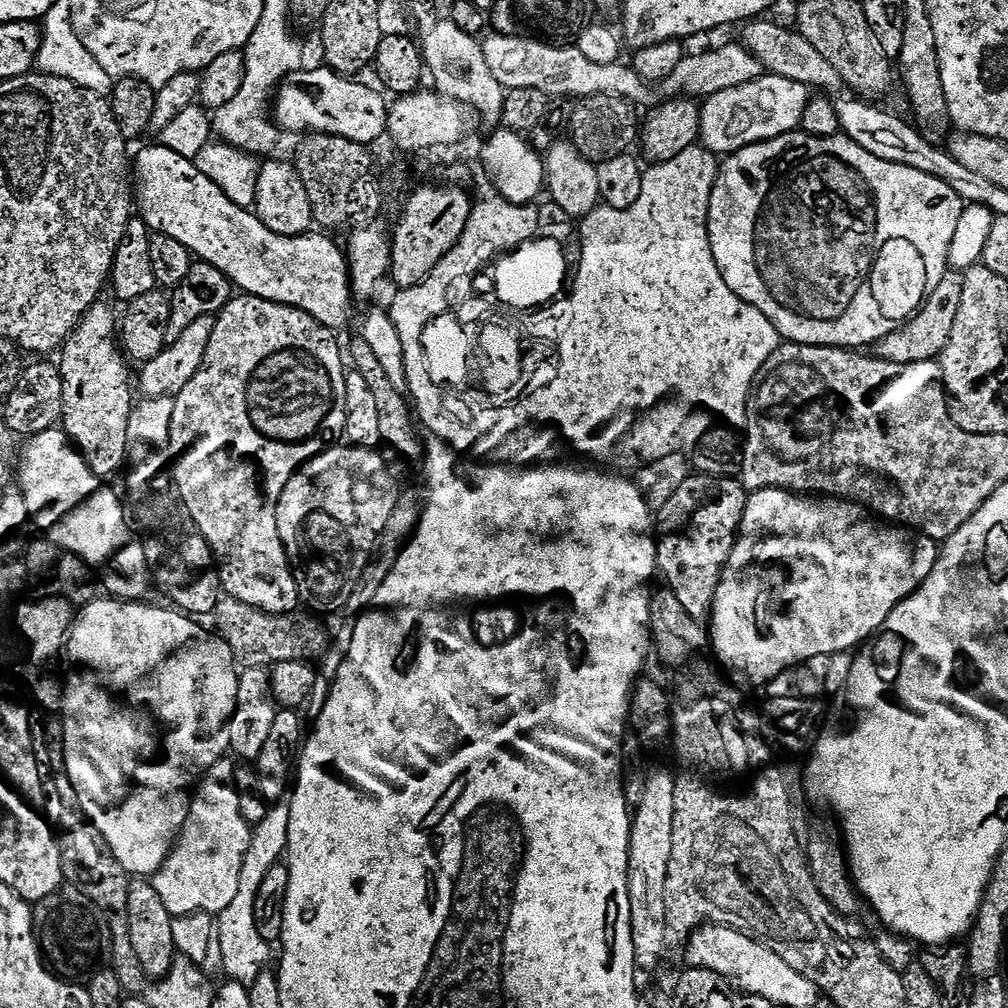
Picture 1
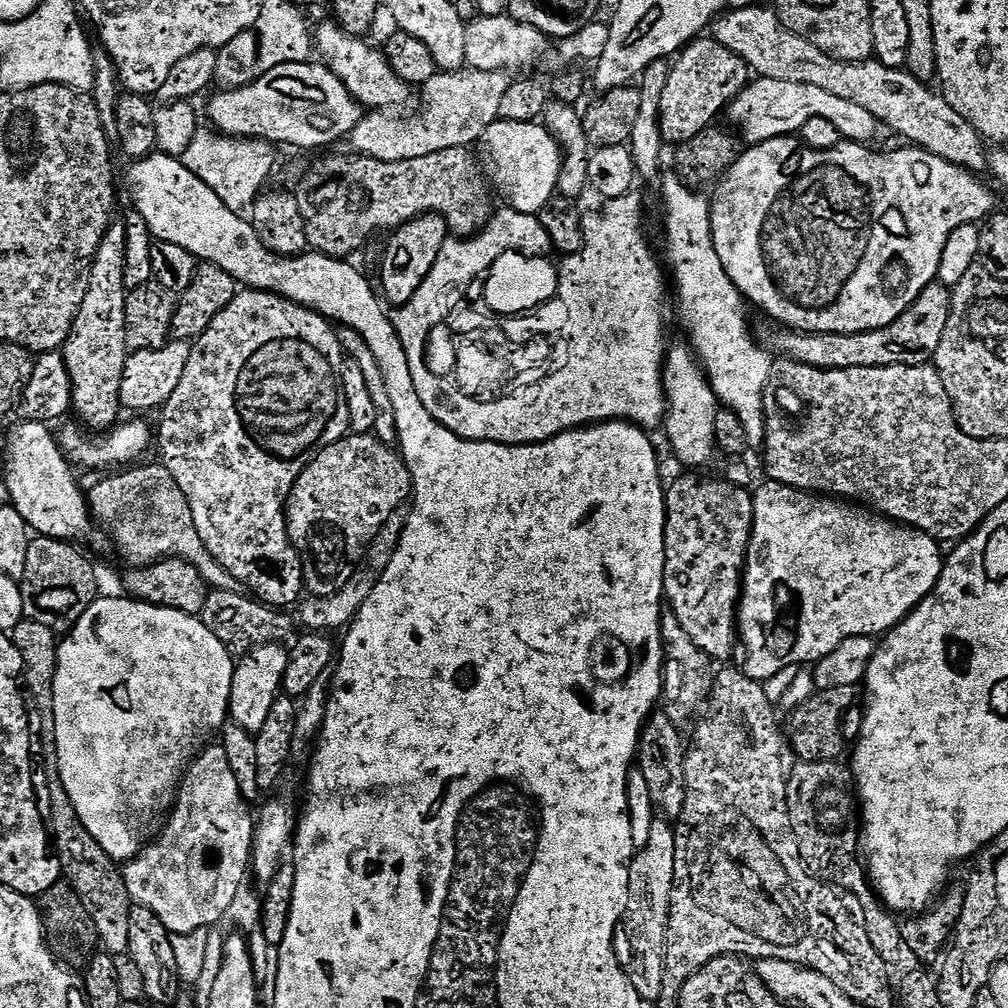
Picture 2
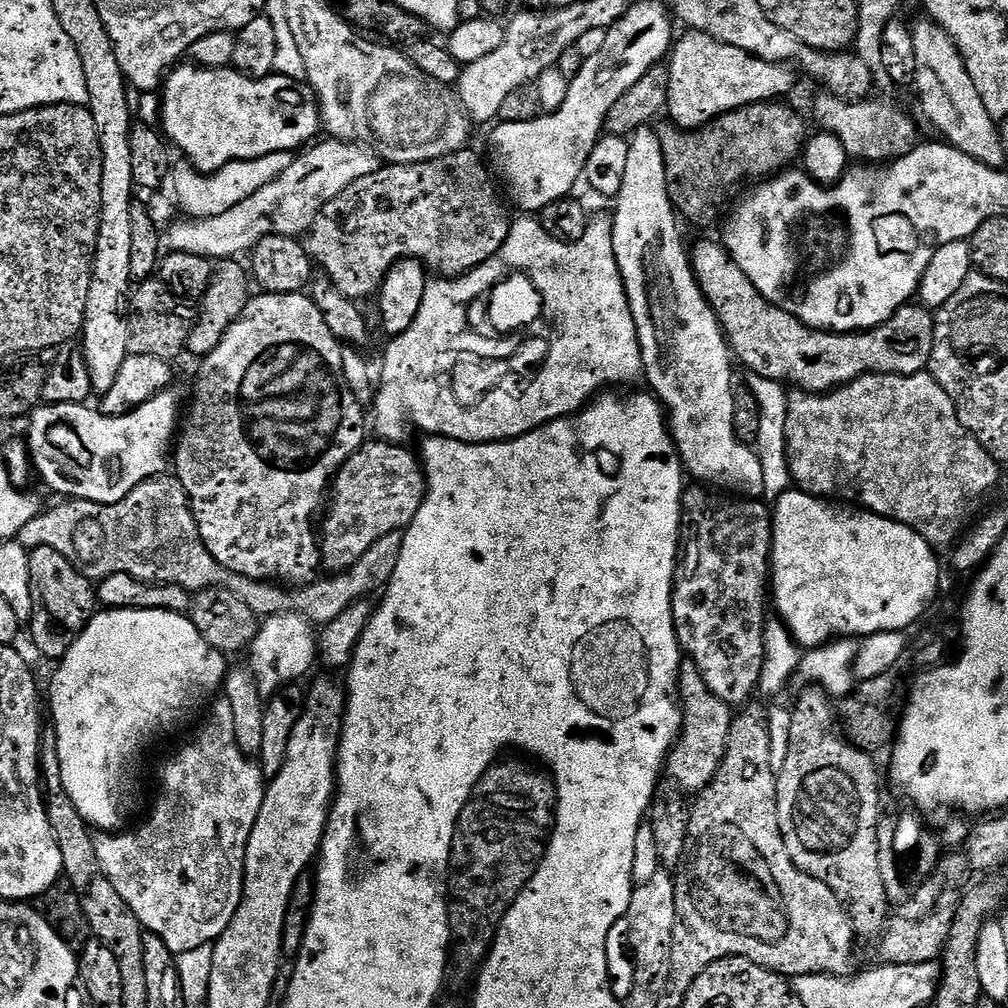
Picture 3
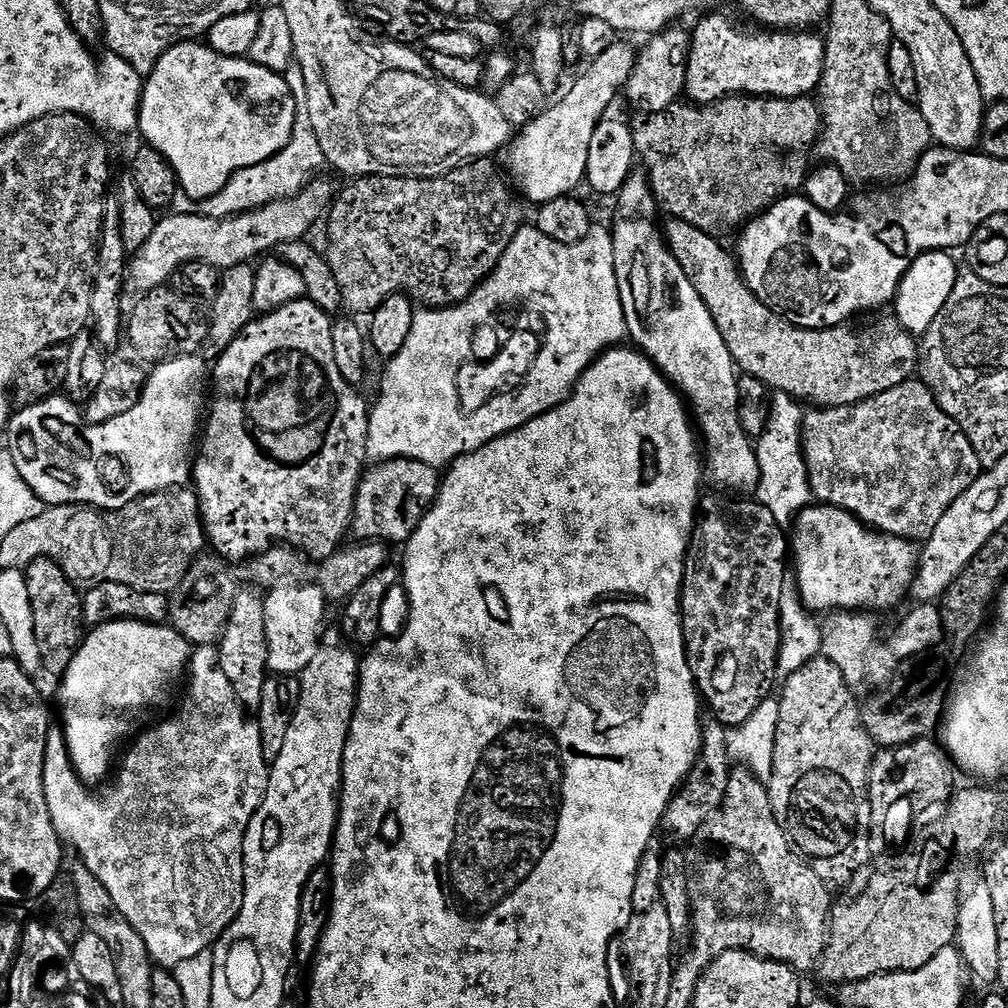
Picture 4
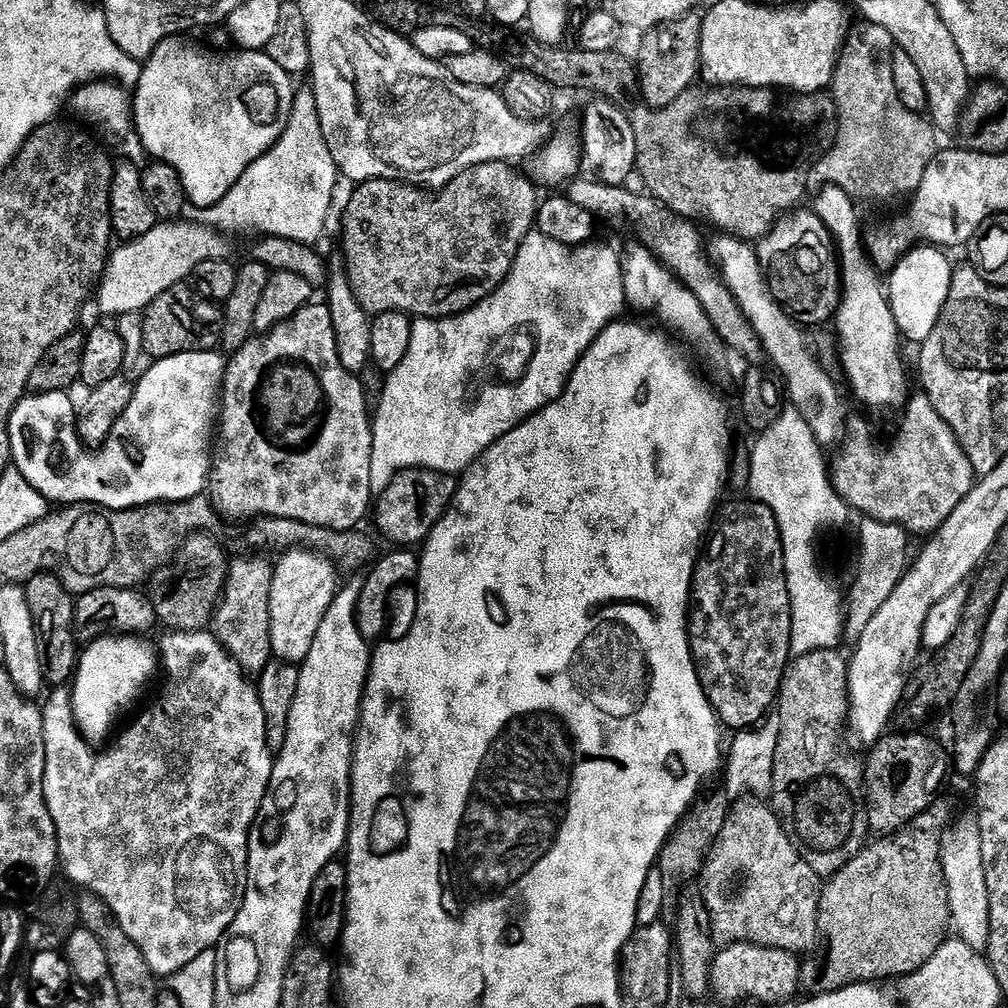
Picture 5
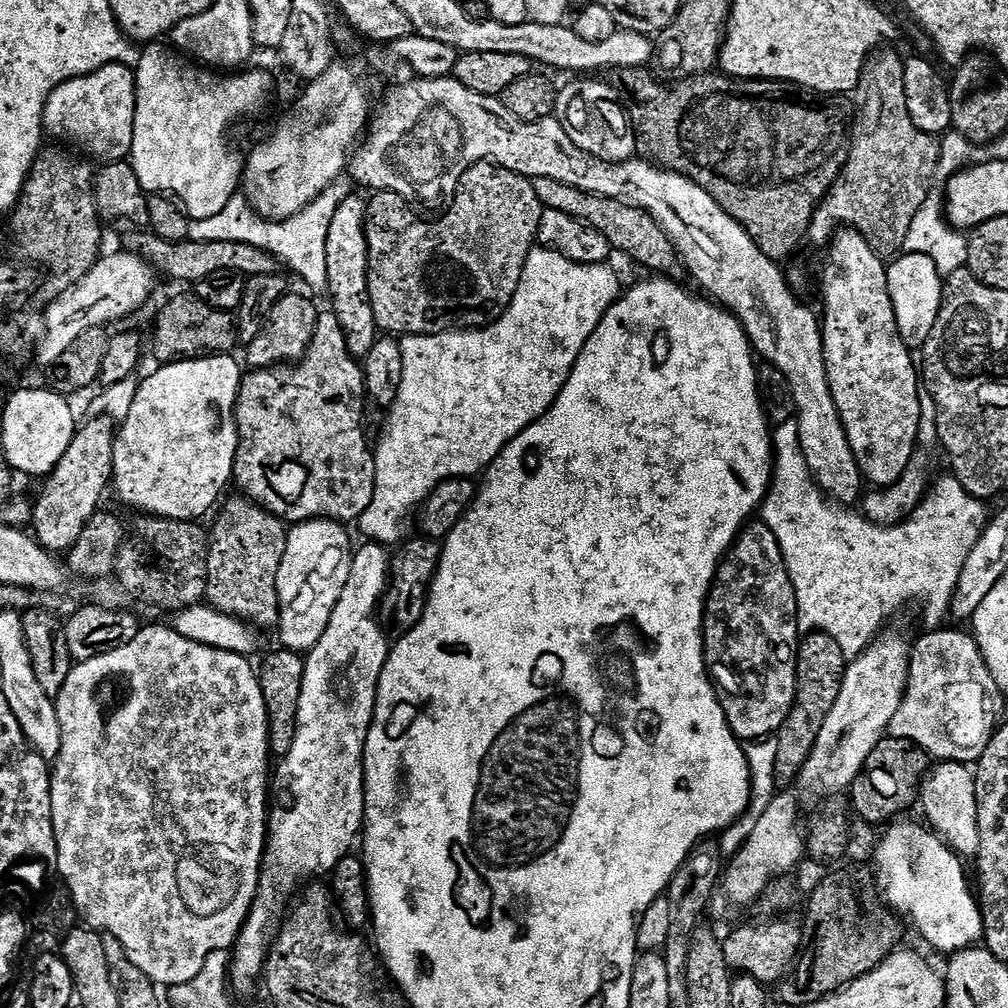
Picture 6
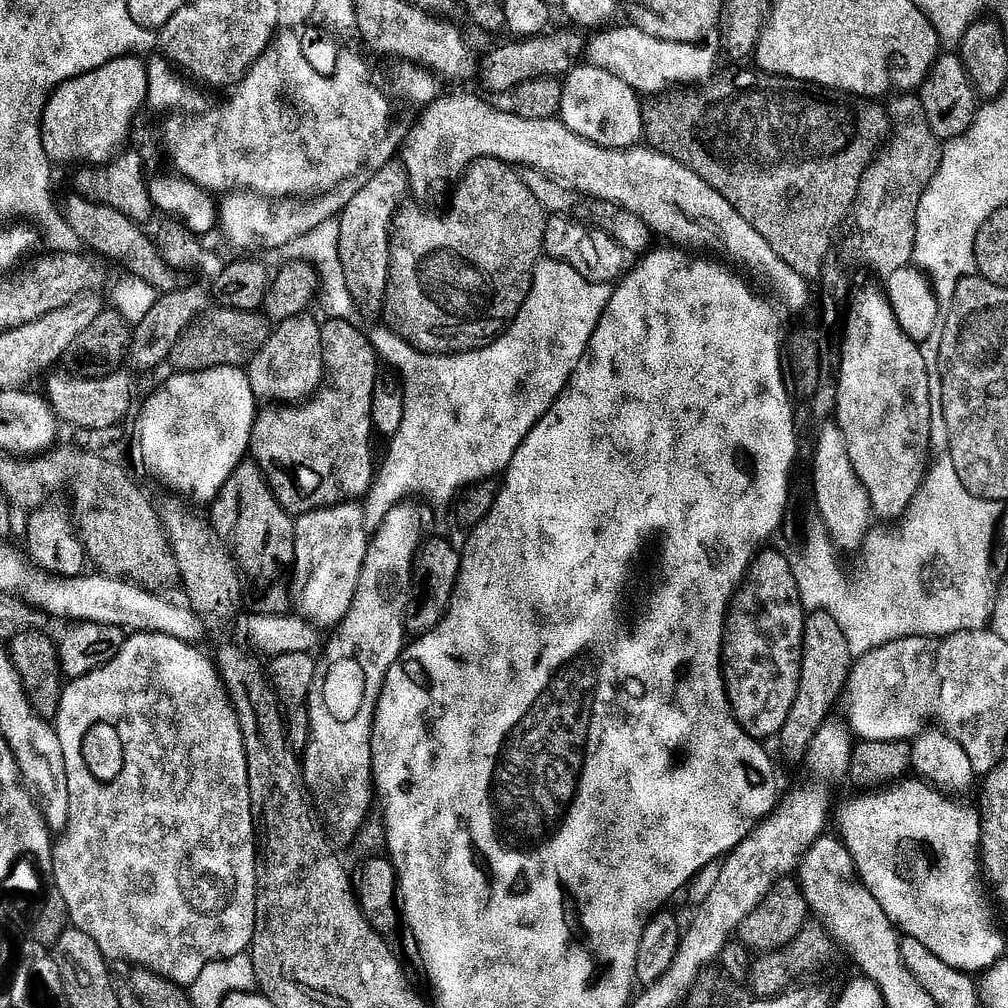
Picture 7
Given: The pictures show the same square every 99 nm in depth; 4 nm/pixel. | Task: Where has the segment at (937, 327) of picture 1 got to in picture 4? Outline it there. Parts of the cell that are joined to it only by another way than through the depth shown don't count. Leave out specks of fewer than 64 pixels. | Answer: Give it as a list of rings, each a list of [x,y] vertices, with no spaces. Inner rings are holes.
[[[675,218],[667,221],[668,228],[666,227],[666,239],[668,242],[668,248],[678,262],[682,266],[682,270],[686,270],[686,278],[690,278],[690,282],[694,282],[694,290],[698,290],[698,294],[702,298],[702,302],[706,302],[706,310],[710,310],[710,314],[714,318],[714,326],[718,326],[718,334],[722,334],[723,340],[726,341],[726,350],[730,350],[730,354],[734,358],[737,369],[745,376],[753,376],[758,378],[763,384],[768,385],[769,389],[776,392],[784,392],[788,396],[795,396],[797,400],[801,402],[807,402],[809,405],[819,406],[822,408],[841,408],[842,406],[850,406],[851,404],[857,404],[863,400],[868,400],[871,396],[877,396],[882,394],[886,390],[890,390],[894,386],[904,384],[908,380],[913,379],[917,375],[918,365],[922,360],[922,348],[918,343],[917,337],[905,329],[895,318],[889,318],[884,320],[881,324],[873,326],[869,332],[856,333],[852,326],[841,326],[838,328],[798,328],[795,324],[790,323],[784,319],[783,315],[777,309],[769,308],[765,301],[759,300],[757,296],[750,290],[750,286],[744,280],[744,273],[741,272],[740,266],[735,255],[732,256],[723,248],[721,241],[717,237],[706,234],[702,230],[698,230],[698,226],[690,226],[690,222],[685,220],[678,220]]]

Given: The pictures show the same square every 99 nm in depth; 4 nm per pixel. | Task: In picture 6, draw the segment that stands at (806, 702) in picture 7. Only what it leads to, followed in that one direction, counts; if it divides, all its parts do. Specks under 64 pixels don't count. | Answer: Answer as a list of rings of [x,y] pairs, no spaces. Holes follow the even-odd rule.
[[[810,632],[801,639],[796,661],[796,701],[776,736],[778,754],[776,755],[775,775],[777,777],[795,778],[799,776],[800,769],[804,767],[806,758],[818,738],[818,730],[822,730],[822,722],[826,714],[830,714],[838,698],[845,667],[846,661],[842,654],[842,646],[838,646],[834,638],[830,638],[824,632]]]

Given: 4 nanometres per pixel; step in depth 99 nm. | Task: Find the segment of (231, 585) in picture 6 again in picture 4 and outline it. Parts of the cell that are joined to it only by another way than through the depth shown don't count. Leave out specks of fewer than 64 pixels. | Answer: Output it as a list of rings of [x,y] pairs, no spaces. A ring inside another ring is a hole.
[[[244,586],[237,591],[234,606],[228,615],[224,633],[218,641],[220,665],[230,678],[234,692],[245,710],[259,709],[262,702],[262,686],[266,686],[268,671],[268,647],[266,646],[266,610],[264,596],[255,587]]]

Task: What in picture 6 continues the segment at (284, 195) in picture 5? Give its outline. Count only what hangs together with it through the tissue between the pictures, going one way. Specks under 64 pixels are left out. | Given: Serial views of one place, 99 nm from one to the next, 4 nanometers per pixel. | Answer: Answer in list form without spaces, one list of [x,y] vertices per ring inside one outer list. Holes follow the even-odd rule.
[[[340,182],[332,183],[312,203],[282,221],[271,221],[260,217],[247,198],[242,194],[237,194],[232,196],[225,209],[213,218],[191,221],[188,238],[194,241],[246,242],[247,245],[264,249],[272,256],[278,257],[281,263],[290,270],[293,270],[296,264],[312,264],[312,252],[308,252],[308,248],[312,248],[312,244],[308,244],[308,236],[296,236],[296,240],[292,240],[292,244],[288,244],[288,224],[296,224],[296,220],[300,220],[300,216],[304,216],[304,220],[308,220],[308,228],[312,228],[312,224],[320,224],[320,220],[324,220],[324,238],[327,239],[331,219],[334,218],[338,206],[348,195],[348,190],[342,185],[343,183]]]

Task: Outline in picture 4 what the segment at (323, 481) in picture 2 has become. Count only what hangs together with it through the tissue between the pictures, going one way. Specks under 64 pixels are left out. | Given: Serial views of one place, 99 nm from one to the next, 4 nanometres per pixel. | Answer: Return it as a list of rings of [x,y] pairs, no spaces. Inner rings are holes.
[[[385,460],[372,467],[360,478],[351,535],[356,535],[355,539],[360,542],[385,541],[403,545],[416,533],[420,519],[432,509],[440,495],[441,473],[432,465],[417,460]]]

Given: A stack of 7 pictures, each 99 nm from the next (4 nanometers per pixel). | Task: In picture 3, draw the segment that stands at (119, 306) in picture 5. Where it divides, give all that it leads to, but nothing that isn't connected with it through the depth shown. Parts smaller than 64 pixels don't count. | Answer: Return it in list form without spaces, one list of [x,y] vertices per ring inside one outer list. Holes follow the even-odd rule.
[[[335,138],[322,140],[305,147],[282,174],[232,210],[217,217],[183,218],[170,225],[162,236],[167,251],[198,254],[215,262],[243,257],[243,252],[244,255],[251,253],[256,244],[267,236],[303,237],[326,202],[338,198],[338,194],[342,194],[346,186],[358,182],[358,178],[374,174],[378,167],[376,152],[368,148],[372,146],[367,143]]]

